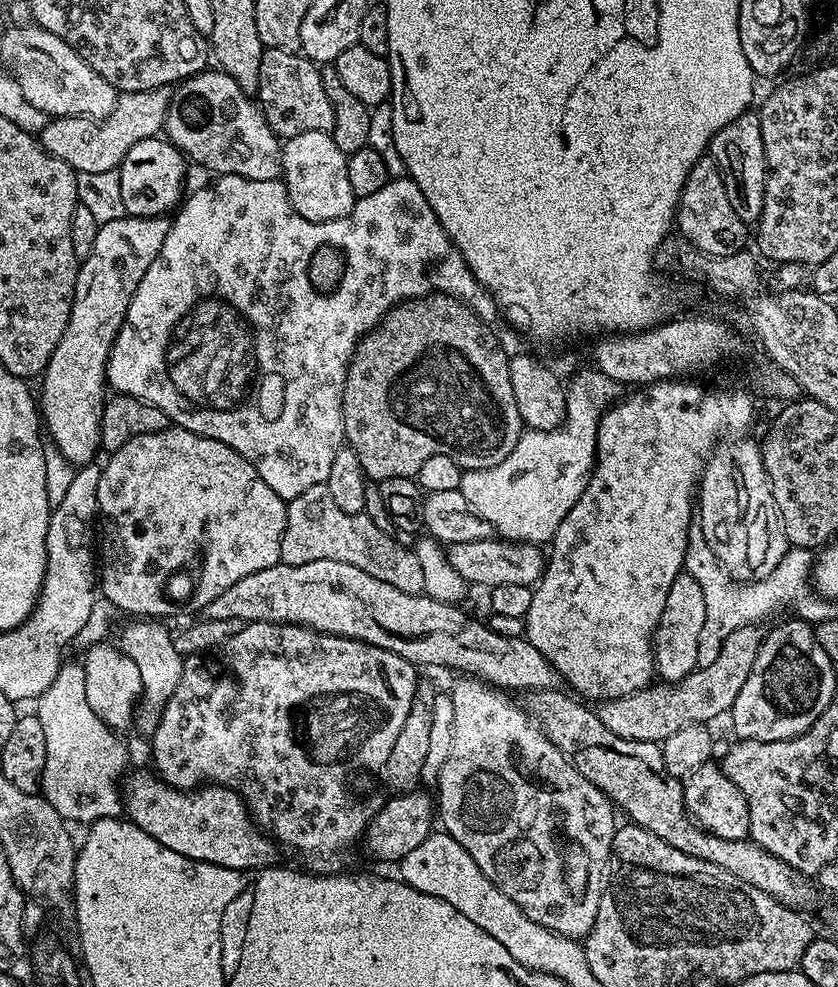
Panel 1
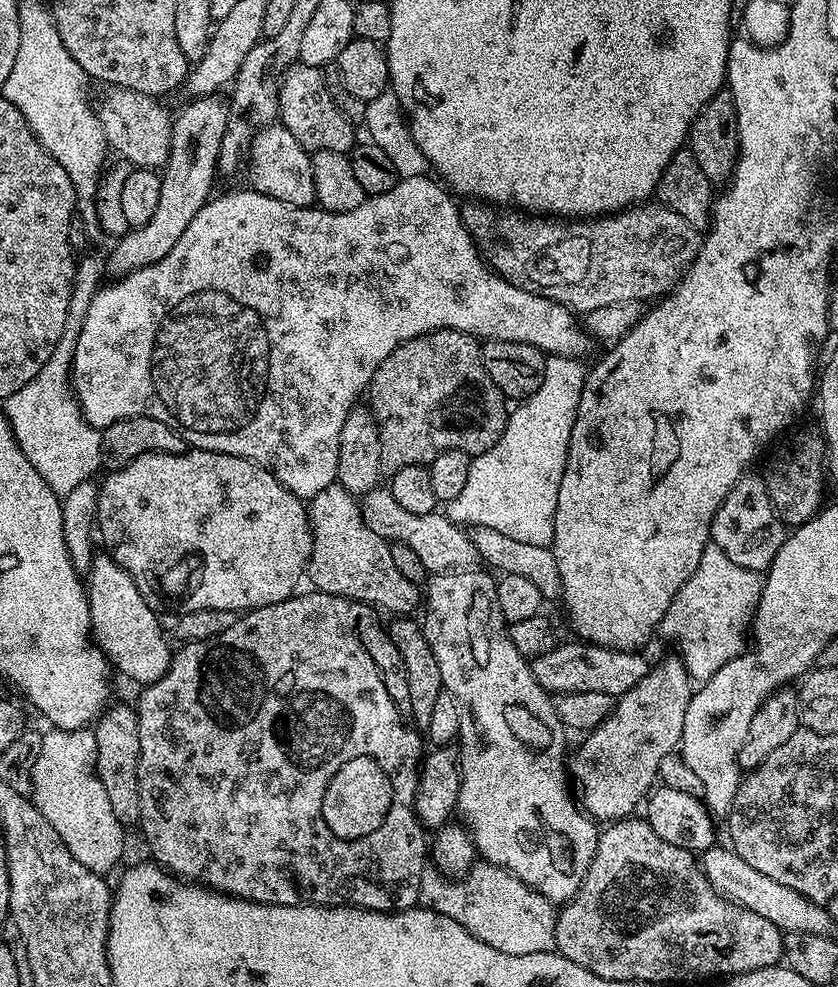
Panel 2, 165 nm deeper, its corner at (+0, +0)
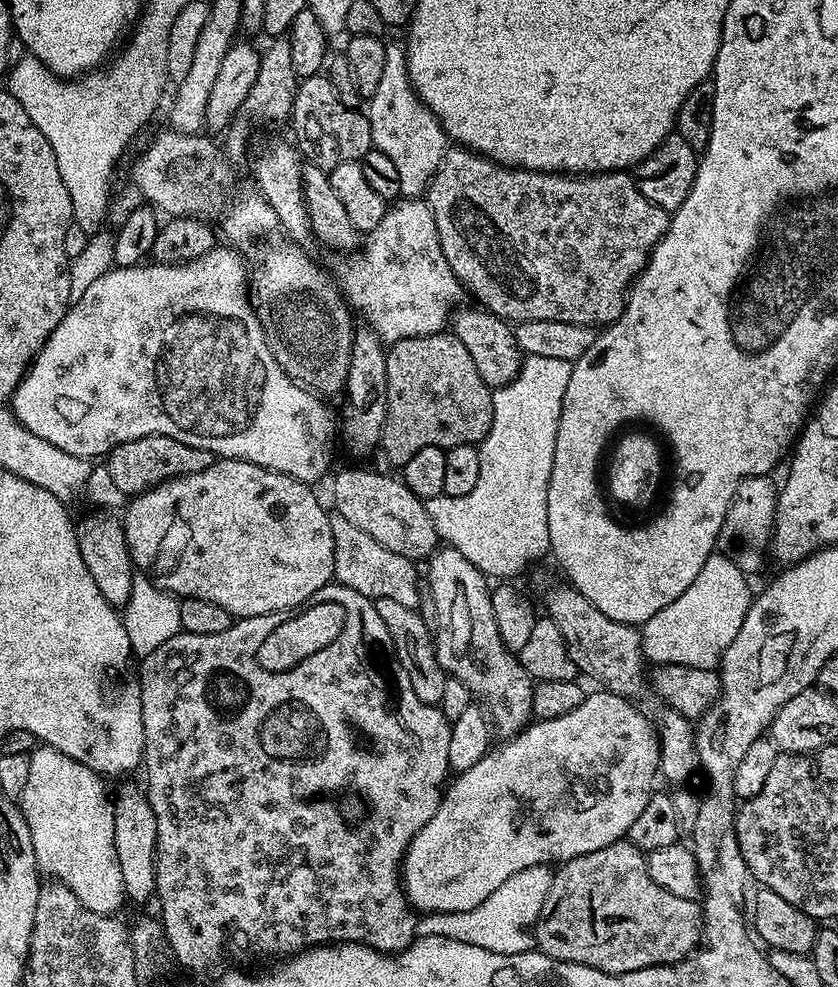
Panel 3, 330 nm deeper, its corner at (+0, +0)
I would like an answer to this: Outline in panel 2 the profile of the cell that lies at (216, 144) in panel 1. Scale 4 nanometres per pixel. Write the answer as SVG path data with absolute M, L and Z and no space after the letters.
M273 122L257 133L251 144L250 162L251 158L250 184L255 191L299 208L311 208L316 204L312 157L308 149L302 147L298 138L294 138L294 134L290 134L290 130L286 130L283 124Z

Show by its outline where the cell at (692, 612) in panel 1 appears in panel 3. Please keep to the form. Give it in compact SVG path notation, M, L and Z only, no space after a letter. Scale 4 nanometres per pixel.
M603 690L589 691L578 710L570 710L570 714L562 714L562 718L553 720L536 720L529 723L522 732L517 732L515 736L505 739L504 744L493 747L474 766L470 766L465 772L459 773L455 777L456 781L452 785L447 785L446 791L441 795L438 810L434 810L434 818L414 834L414 838L408 844L404 852L402 861L402 891L408 898L408 903L412 905L417 913L427 914L430 912L465 912L474 910L478 902L486 902L506 878L518 874L518 870L526 870L535 864L551 865L552 860L563 862L573 860L582 854L590 854L594 850L602 850L602 846L610 846L614 842L627 837L630 826L634 826L638 814L642 814L642 809L646 802L654 794L652 788L658 781L660 771L660 742L656 735L656 729L651 719L647 720L633 701L626 696L619 696L613 692Z

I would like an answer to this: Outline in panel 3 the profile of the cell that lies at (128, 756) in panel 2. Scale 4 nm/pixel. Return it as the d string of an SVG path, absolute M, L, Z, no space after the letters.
M132 784L114 792L114 850L118 850L118 867L122 869L125 897L136 904L150 901L156 894L156 838L158 826L147 795Z

